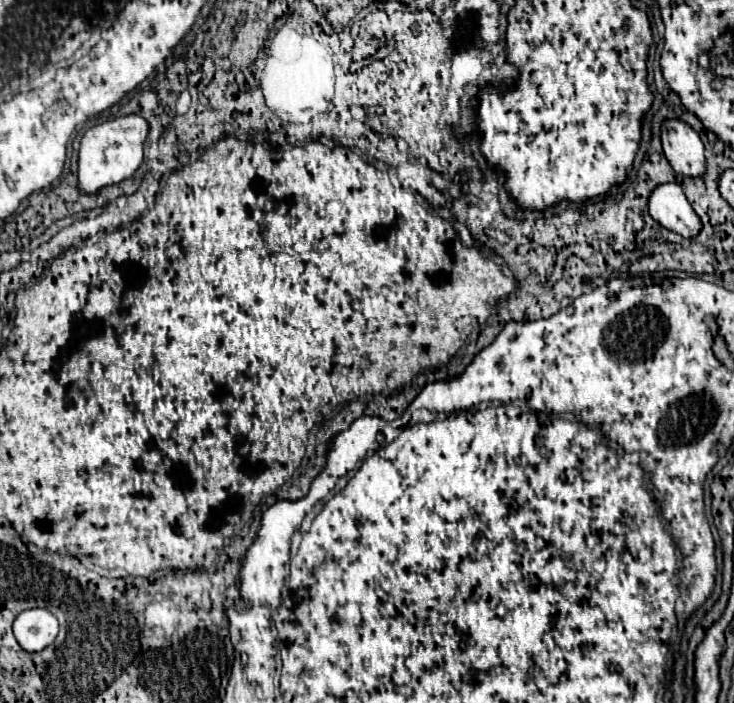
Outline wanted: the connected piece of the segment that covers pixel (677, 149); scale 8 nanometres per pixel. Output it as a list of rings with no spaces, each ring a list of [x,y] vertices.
[[[667,119],[661,123],[661,145],[667,161],[679,175],[697,177],[705,169],[703,141],[681,119]]]

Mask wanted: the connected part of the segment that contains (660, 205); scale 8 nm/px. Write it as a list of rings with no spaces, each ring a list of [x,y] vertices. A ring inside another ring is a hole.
[[[679,183],[657,185],[649,197],[649,213],[657,223],[683,237],[695,237],[701,229],[701,221]]]

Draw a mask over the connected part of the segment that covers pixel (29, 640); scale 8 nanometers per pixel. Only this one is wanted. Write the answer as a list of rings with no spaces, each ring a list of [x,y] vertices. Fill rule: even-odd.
[[[27,609],[21,611],[13,623],[13,633],[17,643],[29,651],[43,651],[57,637],[59,623],[47,609]]]

